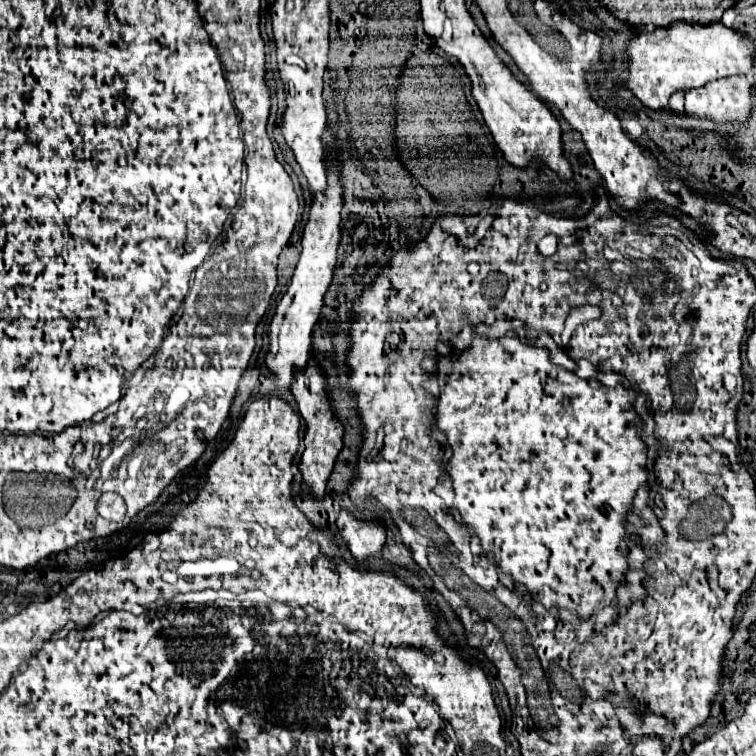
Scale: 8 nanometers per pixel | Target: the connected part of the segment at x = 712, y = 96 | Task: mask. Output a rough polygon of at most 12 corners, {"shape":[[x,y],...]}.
{"shape":[[745,76],[693,88],[685,110],[715,122],[747,120],[751,84]]}

